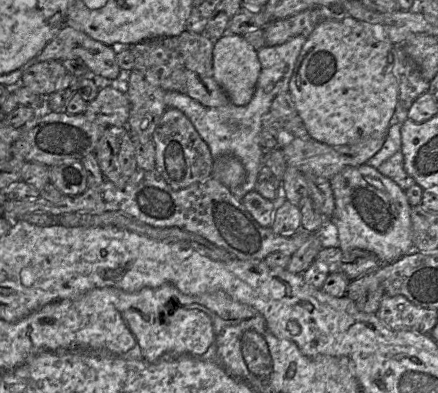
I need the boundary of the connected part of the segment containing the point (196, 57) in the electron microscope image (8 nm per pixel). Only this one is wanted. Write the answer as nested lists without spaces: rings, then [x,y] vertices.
[[[186,30],[178,36],[178,41],[186,73],[186,94],[210,108],[228,104],[227,93],[214,78],[214,41],[203,33]]]

